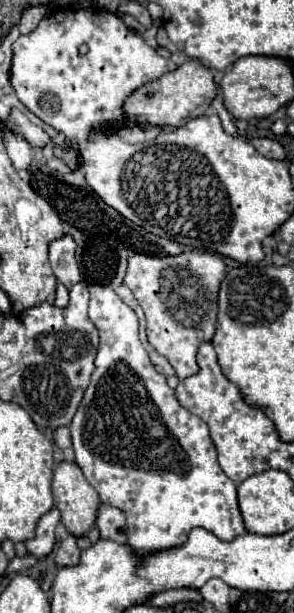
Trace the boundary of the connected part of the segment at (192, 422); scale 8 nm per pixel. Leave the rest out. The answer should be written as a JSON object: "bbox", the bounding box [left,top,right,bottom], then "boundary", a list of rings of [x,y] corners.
{"bbox":[70,286,246,554],"boundary":[[[90,286],[88,316],[100,332],[100,346],[90,386],[86,388],[70,424],[72,448],[76,452],[76,464],[86,480],[96,488],[100,500],[126,514],[128,544],[138,554],[148,554],[184,544],[188,532],[196,526],[216,534],[220,540],[232,540],[246,532],[238,510],[236,484],[222,472],[216,460],[208,426],[178,404],[166,378],[152,368],[148,352],[138,338],[138,318],[134,310],[128,308],[110,288]]]}

